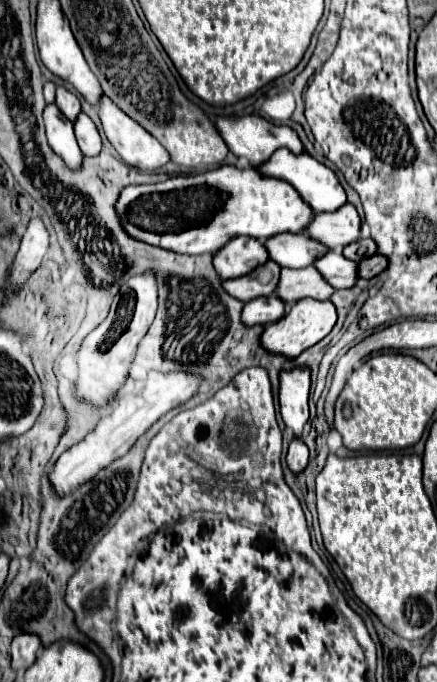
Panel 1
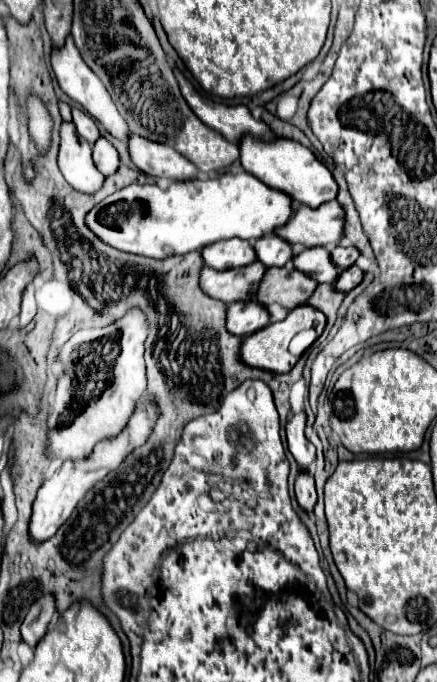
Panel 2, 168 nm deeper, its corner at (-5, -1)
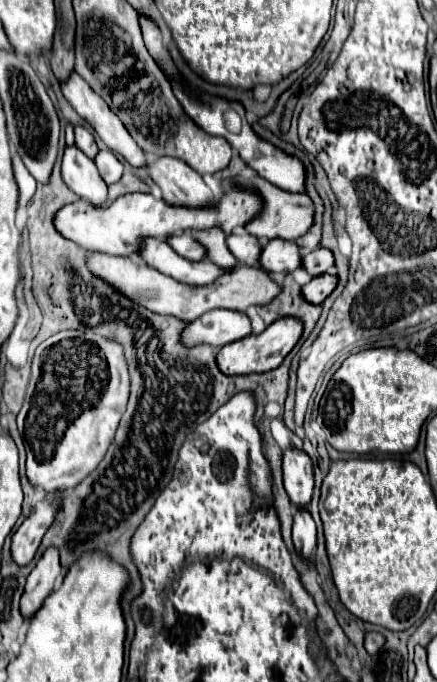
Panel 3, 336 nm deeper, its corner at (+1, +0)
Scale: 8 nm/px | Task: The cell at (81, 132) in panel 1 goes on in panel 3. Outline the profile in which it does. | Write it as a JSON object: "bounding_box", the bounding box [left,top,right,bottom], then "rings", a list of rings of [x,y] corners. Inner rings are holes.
{"bounding_box":[95,149,123,185],"rings":[[[109,149],[99,151],[99,155],[95,157],[95,165],[97,165],[99,175],[103,177],[103,181],[105,181],[107,185],[117,183],[117,181],[121,179],[121,175],[123,175],[123,163],[121,163],[121,161],[115,157],[115,153],[109,151]]]}

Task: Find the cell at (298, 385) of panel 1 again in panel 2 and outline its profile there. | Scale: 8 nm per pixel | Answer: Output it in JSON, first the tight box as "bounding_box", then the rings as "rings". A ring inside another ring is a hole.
{"bounding_box":[285,414,315,470],"rings":[[[291,414],[285,430],[287,430],[287,444],[289,452],[295,456],[301,470],[307,470],[307,466],[315,458],[315,446],[305,438],[305,426],[307,426],[307,414]]]}

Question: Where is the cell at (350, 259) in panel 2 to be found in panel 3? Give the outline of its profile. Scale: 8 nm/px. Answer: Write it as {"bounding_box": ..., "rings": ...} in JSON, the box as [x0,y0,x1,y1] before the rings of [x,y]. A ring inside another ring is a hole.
{"bounding_box":[301,249,333,277],"rings":[[[315,249],[313,253],[305,255],[303,261],[301,261],[301,267],[311,275],[311,277],[317,277],[317,275],[323,275],[327,273],[331,267],[333,267],[333,253],[329,249]]]}

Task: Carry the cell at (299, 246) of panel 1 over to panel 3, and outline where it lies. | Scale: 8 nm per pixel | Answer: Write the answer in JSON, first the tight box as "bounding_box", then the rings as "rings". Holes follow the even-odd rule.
{"bounding_box":[227,229,261,265],"rings":[[[237,229],[231,235],[227,235],[227,247],[241,263],[259,265],[261,243],[253,235],[249,235],[245,229]]]}

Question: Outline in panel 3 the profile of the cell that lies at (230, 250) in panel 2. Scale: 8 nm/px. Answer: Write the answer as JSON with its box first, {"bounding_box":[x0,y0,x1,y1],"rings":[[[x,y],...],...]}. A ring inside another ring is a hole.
{"bounding_box":[165,233,205,261],"rings":[[[181,233],[181,235],[173,235],[173,239],[165,239],[175,253],[179,253],[181,257],[189,259],[189,261],[203,261],[205,259],[205,247],[201,243],[197,243],[189,233]]]}

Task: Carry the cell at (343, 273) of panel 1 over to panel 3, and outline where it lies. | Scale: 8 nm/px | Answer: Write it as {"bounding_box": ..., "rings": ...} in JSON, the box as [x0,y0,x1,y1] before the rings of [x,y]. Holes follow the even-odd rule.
{"bounding_box":[259,239,301,275],"rings":[[[271,239],[263,249],[259,257],[259,265],[263,271],[271,275],[287,275],[301,267],[301,255],[299,247],[295,243],[289,243],[285,239]]]}

